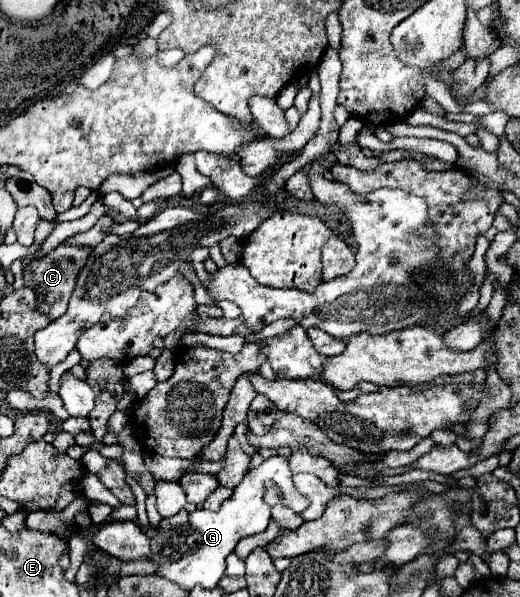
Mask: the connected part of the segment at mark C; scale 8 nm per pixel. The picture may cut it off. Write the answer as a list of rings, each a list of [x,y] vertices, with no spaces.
[[[59,245],[57,249],[53,249],[51,253],[47,253],[41,259],[35,259],[27,265],[27,269],[23,271],[23,279],[25,285],[29,285],[35,293],[37,293],[37,307],[41,309],[41,313],[45,313],[49,319],[57,319],[67,311],[67,303],[69,297],[75,289],[75,281],[77,275],[81,271],[81,267],[85,265],[87,257],[89,257],[91,249],[89,247],[69,247],[69,245]]]

